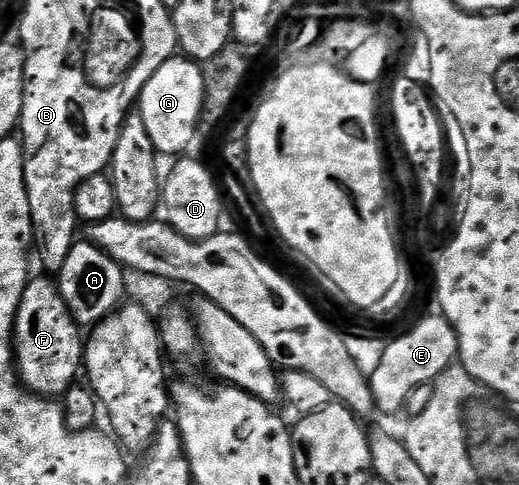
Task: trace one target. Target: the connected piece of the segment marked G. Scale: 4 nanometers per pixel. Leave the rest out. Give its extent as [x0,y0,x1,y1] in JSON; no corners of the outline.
[136,57,204,157]

